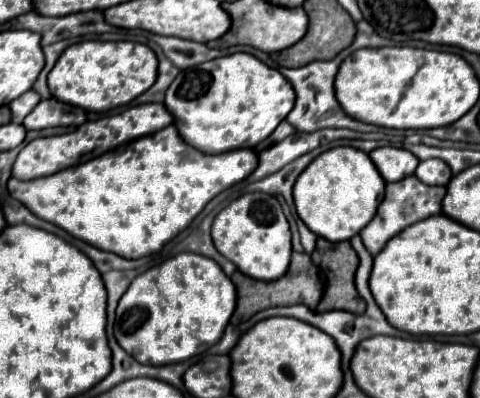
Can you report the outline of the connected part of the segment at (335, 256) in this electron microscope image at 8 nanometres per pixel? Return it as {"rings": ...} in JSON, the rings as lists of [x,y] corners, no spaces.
{"rings":[[[320,237],[312,253],[312,261],[326,275],[326,291],[318,305],[318,311],[346,309],[360,315],[366,305],[354,285],[358,255],[354,253],[352,245],[348,241],[330,243]]]}

